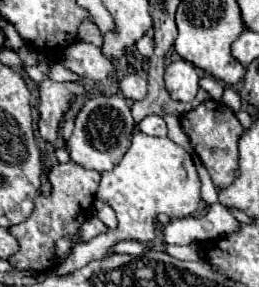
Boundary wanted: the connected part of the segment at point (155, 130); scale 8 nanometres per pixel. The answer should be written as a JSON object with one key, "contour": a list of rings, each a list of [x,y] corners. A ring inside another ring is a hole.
{"contour":[[[146,116],[140,124],[138,124],[138,128],[144,132],[144,134],[150,134],[150,136],[160,136],[160,138],[164,138],[166,136],[166,122],[164,122],[164,118],[160,118],[160,116]]]}

